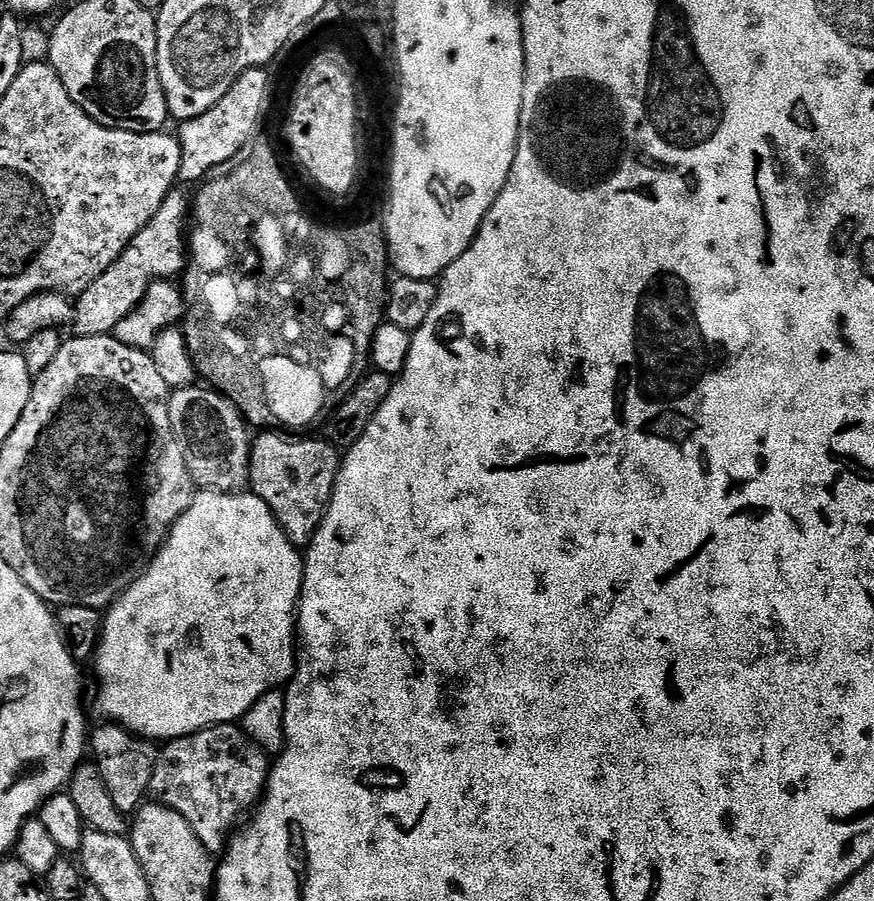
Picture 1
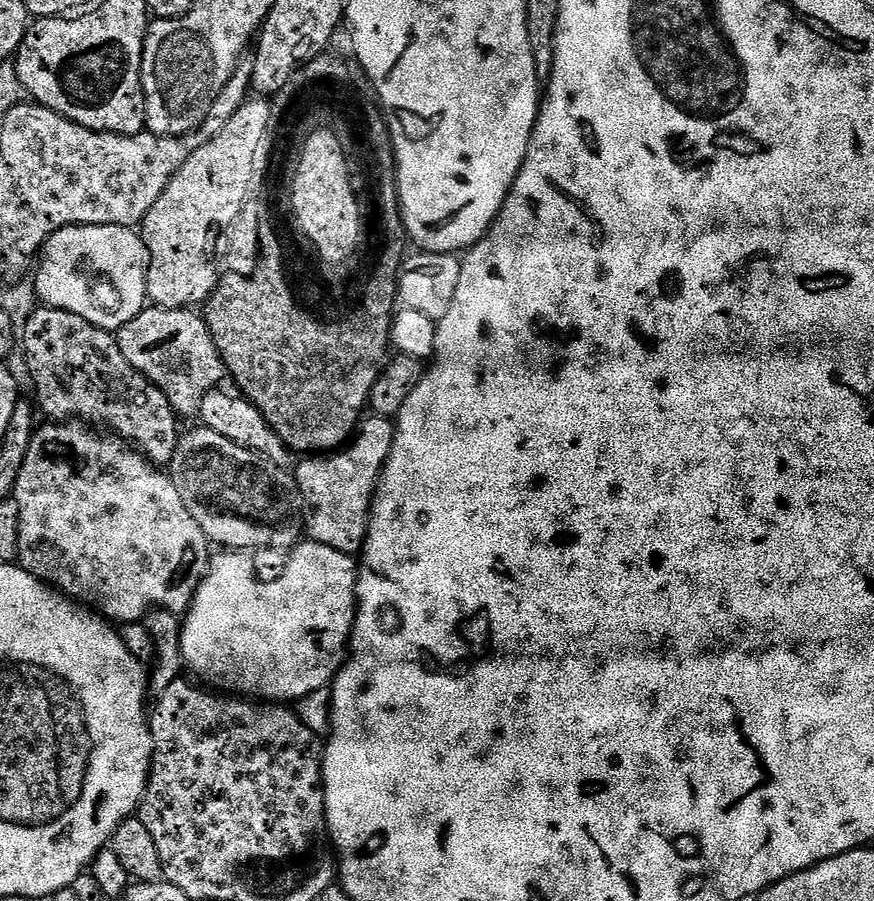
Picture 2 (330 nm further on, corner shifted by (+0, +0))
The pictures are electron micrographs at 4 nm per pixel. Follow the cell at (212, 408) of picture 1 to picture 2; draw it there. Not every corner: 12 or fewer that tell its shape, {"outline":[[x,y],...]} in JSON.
{"outline":[[195,427],[170,475],[224,550],[306,536],[295,475]]}

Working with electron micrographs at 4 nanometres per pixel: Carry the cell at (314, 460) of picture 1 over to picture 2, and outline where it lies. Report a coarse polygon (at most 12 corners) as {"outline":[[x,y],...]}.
{"outline":[[395,423],[295,465],[307,539],[363,549]]}

